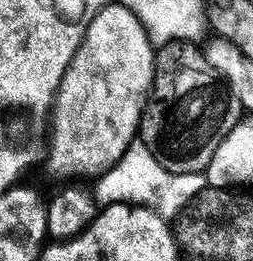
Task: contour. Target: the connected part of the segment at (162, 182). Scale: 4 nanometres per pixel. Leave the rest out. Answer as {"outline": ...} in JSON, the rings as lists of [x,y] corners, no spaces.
{"outline":[[[137,138],[129,144],[128,149],[105,172],[100,173],[95,181],[94,199],[97,205],[135,204],[141,208],[149,208],[165,218],[174,218],[206,187],[204,172],[191,172],[190,174],[174,174],[150,154],[150,150],[143,140]]]}

